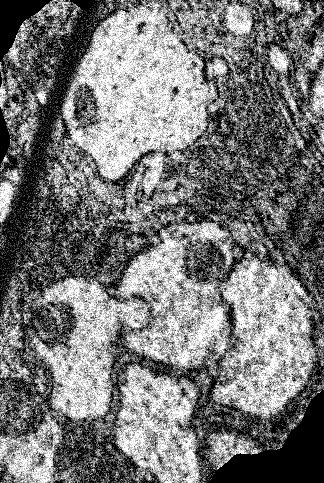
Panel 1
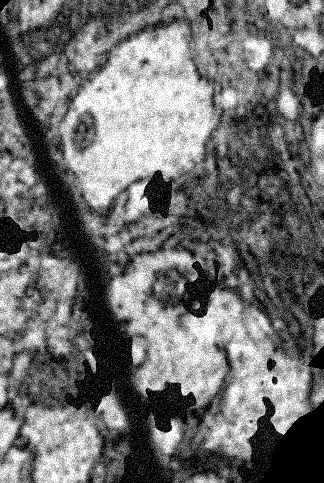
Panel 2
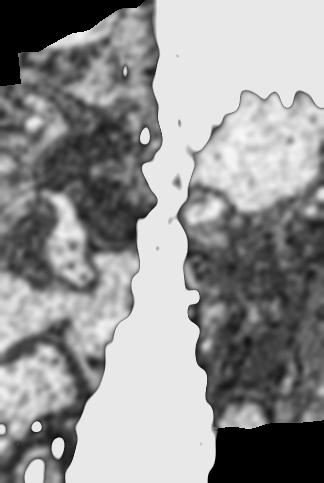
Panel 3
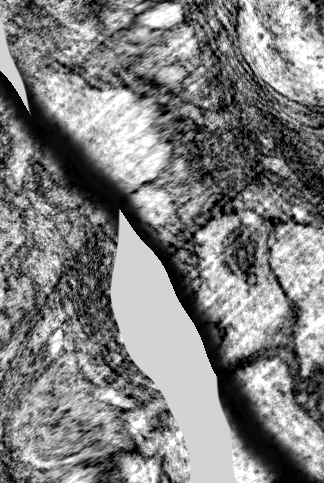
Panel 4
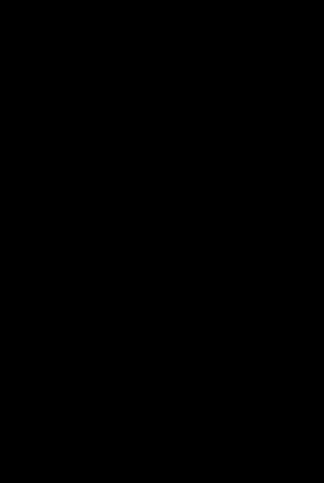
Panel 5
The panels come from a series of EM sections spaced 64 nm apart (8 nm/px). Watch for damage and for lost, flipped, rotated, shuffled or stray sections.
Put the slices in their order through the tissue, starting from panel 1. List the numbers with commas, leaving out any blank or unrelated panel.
1, 2, 3, 4

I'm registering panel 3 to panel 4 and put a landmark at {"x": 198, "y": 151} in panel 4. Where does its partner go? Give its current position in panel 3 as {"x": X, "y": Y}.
{"x": 250, "y": 232}

